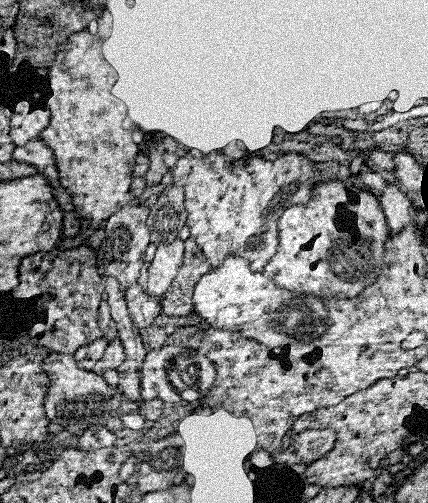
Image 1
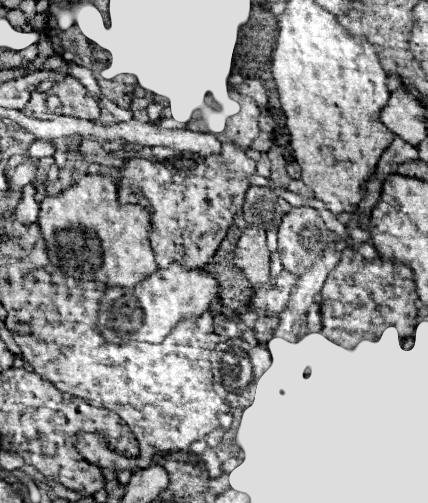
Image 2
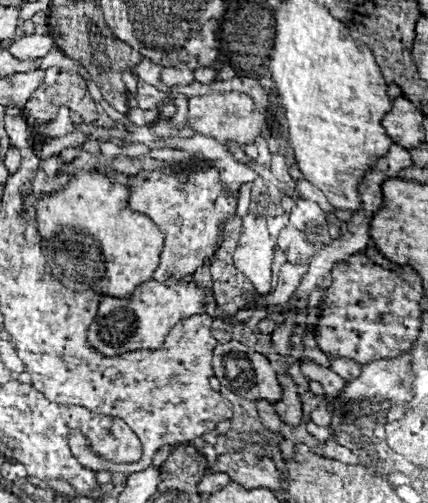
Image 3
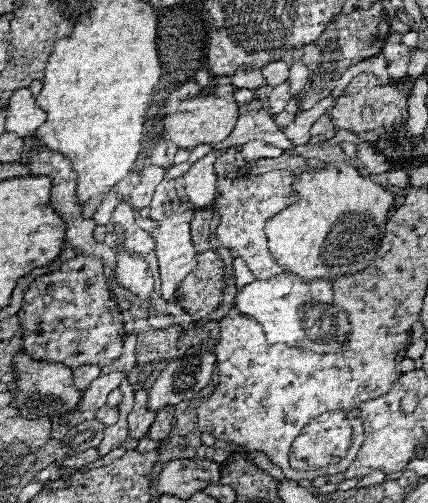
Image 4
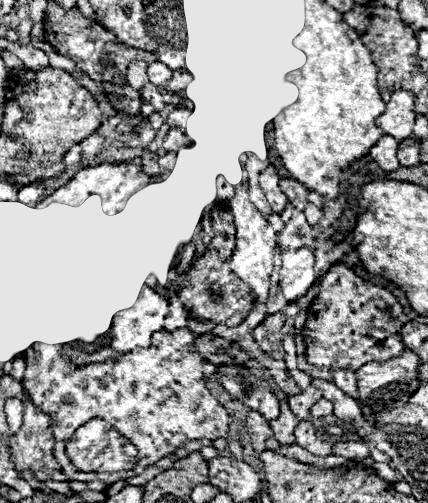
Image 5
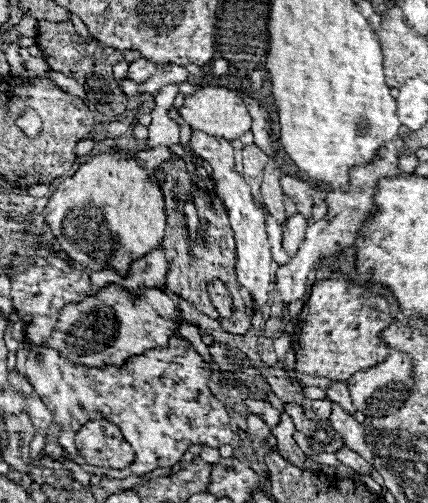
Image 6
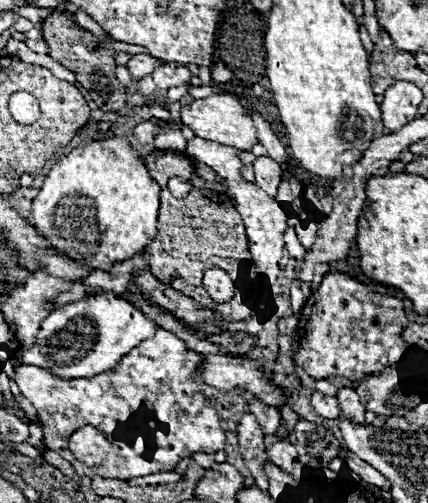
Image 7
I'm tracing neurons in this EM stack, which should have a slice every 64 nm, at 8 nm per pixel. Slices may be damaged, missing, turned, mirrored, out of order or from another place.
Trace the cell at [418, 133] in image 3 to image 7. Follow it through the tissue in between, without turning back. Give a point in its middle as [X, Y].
[400, 102]

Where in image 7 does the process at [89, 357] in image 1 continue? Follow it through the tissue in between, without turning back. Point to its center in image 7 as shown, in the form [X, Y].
[349, 399]

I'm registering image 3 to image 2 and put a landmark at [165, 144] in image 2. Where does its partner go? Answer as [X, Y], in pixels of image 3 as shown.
[165, 146]

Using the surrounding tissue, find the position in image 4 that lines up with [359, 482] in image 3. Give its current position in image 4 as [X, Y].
[72, 481]

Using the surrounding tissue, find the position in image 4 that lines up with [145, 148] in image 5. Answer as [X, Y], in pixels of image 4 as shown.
[294, 150]

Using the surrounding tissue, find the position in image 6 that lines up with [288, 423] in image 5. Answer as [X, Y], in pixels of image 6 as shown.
[290, 425]

